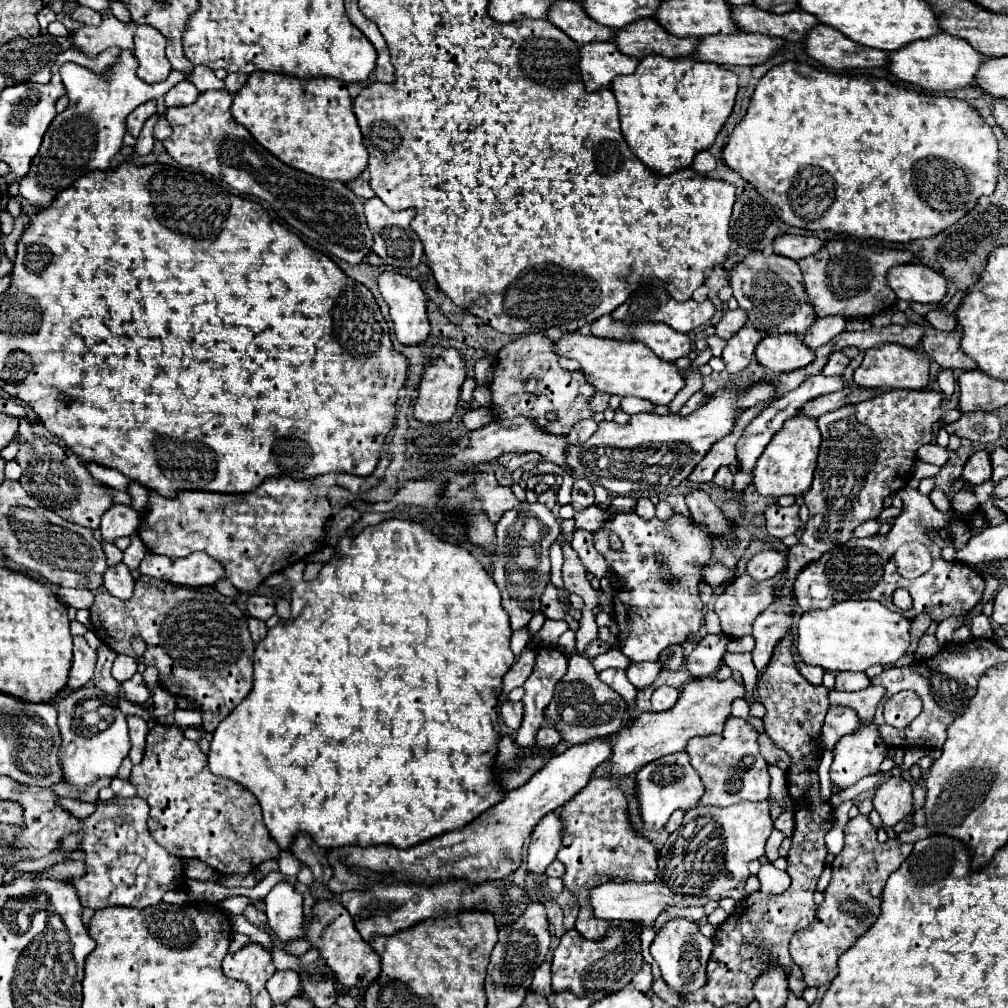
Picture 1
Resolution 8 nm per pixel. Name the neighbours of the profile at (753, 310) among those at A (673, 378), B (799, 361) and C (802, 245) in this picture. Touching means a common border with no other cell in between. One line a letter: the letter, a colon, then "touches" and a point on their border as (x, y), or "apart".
A: apart
B: touches (782, 333)
C: touches (784, 256)

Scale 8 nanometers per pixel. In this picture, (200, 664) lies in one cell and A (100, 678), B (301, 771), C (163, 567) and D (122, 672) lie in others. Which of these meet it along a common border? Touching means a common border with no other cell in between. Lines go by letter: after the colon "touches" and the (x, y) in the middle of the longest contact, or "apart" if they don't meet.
A: touches (110, 648)
B: touches (245, 696)
C: touches (181, 585)
D: touches (127, 655)

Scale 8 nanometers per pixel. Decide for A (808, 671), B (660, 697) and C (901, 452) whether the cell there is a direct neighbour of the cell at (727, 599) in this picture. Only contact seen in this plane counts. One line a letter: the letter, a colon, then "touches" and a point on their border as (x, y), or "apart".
A: apart
B: apart
C: touches (759, 614)

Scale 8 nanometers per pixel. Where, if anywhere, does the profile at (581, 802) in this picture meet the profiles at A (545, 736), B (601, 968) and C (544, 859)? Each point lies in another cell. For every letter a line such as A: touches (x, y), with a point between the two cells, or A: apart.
A: apart
B: touches (606, 935)
C: touches (563, 834)

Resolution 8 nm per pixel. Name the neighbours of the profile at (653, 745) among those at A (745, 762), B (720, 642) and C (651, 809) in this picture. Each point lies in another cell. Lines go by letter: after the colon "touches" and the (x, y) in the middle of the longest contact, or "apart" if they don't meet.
A: touches (707, 734)
B: touches (703, 677)
C: touches (659, 758)

